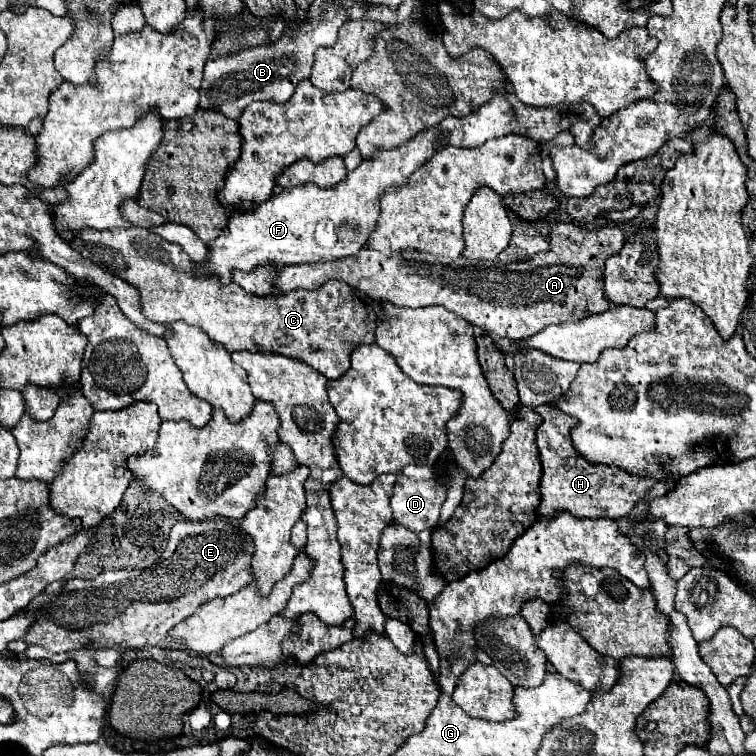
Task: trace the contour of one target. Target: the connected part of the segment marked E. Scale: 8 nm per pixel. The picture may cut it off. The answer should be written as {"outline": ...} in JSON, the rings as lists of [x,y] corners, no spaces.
{"outline":[[[222,516],[194,524],[176,522],[172,526],[166,550],[162,552],[158,564],[152,568],[102,572],[94,580],[66,580],[58,594],[40,594],[38,602],[42,602],[42,616],[32,622],[26,634],[26,642],[48,648],[50,652],[70,652],[82,648],[136,648],[160,642],[160,638],[170,628],[192,616],[204,602],[230,596],[246,584],[254,582],[254,542],[246,532],[242,532],[242,528],[236,526],[240,526],[240,520]]]}

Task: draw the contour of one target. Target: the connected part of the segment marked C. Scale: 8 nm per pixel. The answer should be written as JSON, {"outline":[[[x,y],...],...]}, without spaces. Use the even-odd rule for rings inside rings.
{"outline":[[[82,228],[76,230],[76,238],[72,238],[70,248],[76,250],[82,258],[92,260],[102,270],[126,280],[132,284],[140,294],[140,308],[148,320],[158,324],[170,324],[176,320],[184,320],[188,324],[200,326],[206,334],[226,346],[228,352],[236,350],[250,350],[250,352],[276,352],[284,356],[292,356],[304,360],[318,372],[322,372],[328,380],[336,380],[350,368],[350,354],[356,346],[374,344],[374,330],[376,330],[376,314],[372,314],[372,300],[362,296],[356,288],[342,280],[330,280],[316,290],[294,290],[284,294],[270,294],[258,298],[254,294],[244,292],[236,282],[222,284],[218,276],[198,278],[194,272],[194,264],[190,256],[178,248],[178,244],[166,242],[152,230],[142,228],[122,228],[122,230],[94,230]]]}

